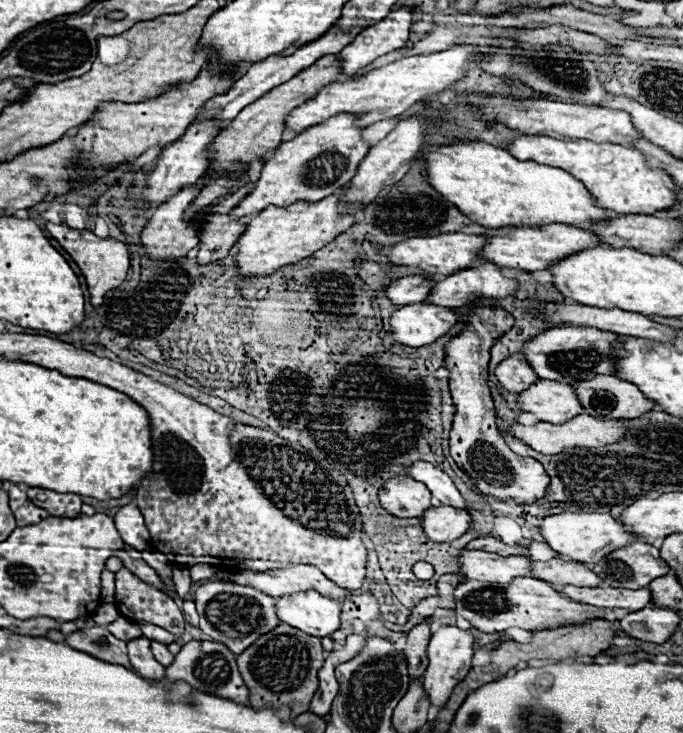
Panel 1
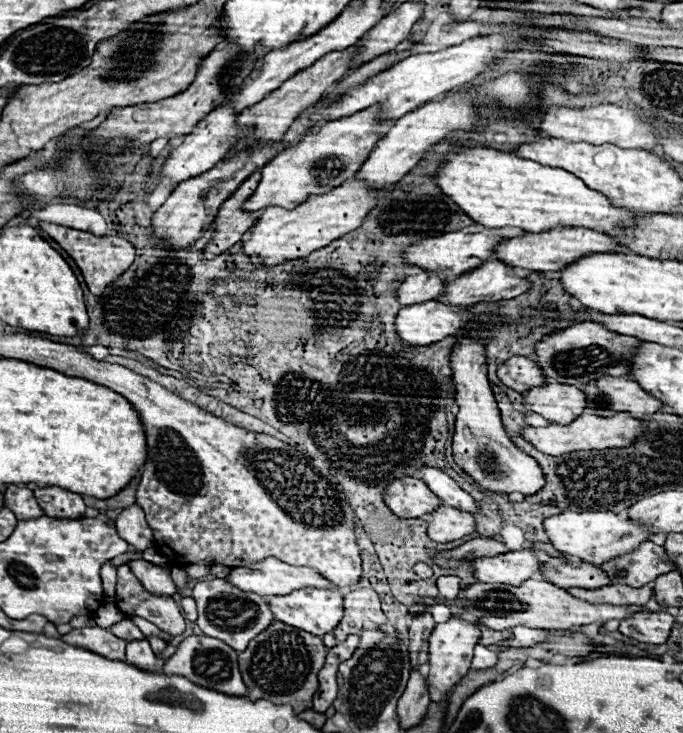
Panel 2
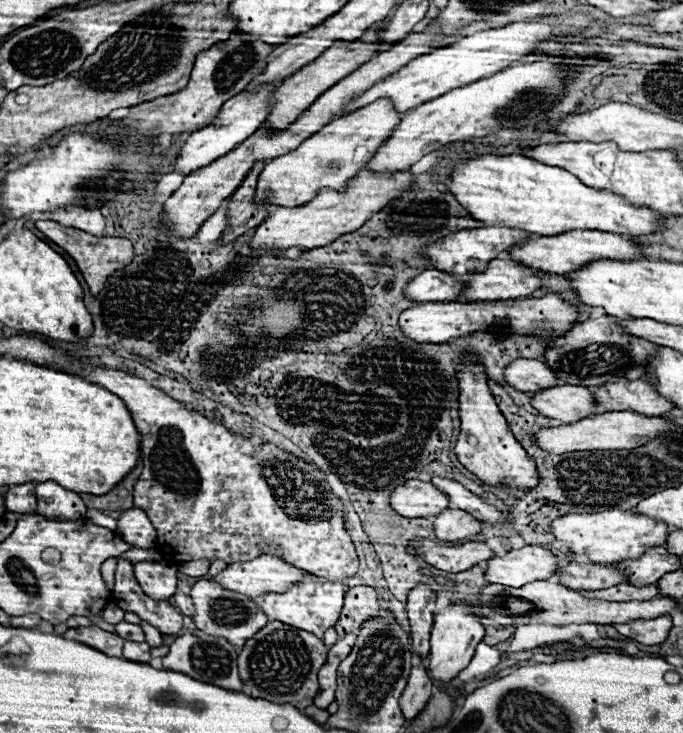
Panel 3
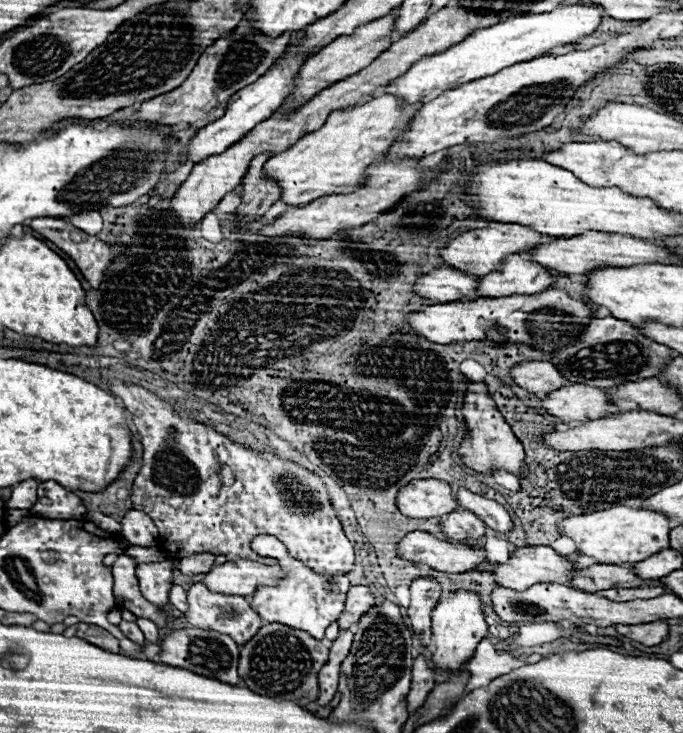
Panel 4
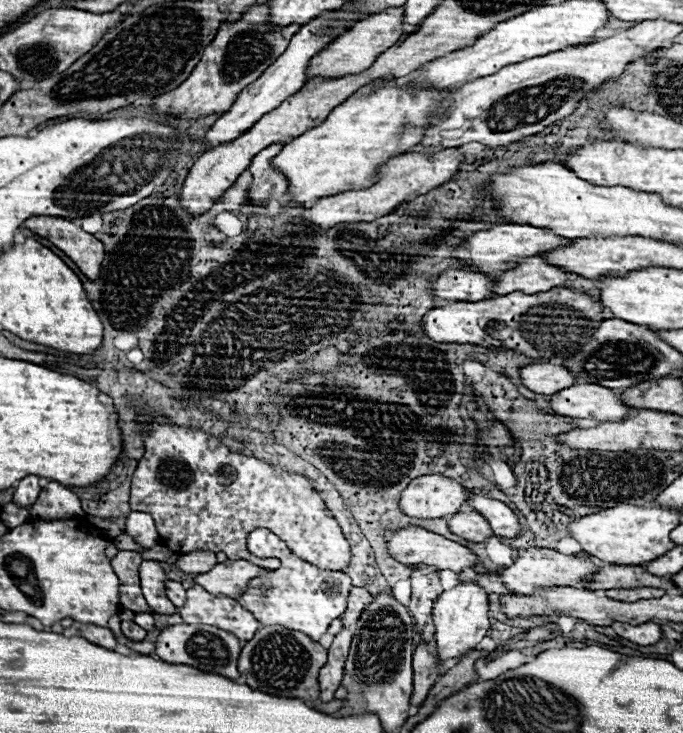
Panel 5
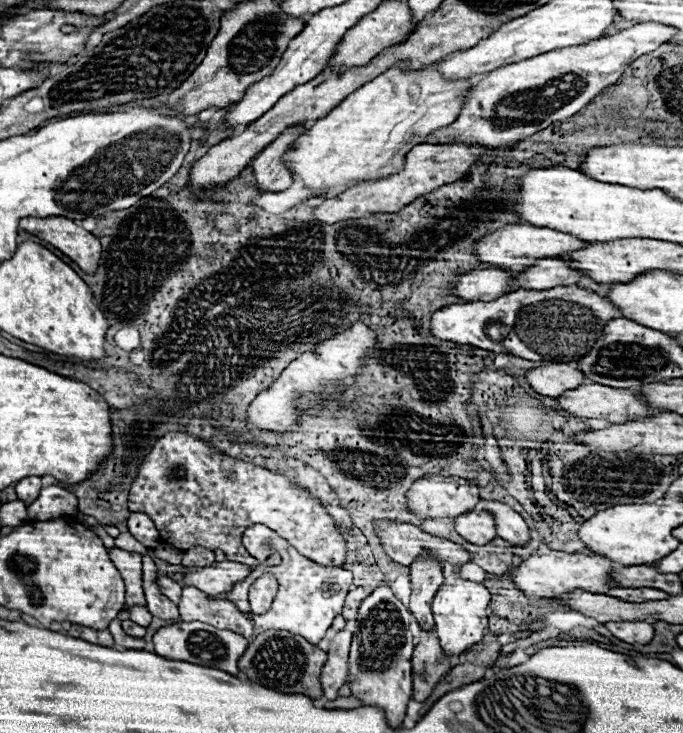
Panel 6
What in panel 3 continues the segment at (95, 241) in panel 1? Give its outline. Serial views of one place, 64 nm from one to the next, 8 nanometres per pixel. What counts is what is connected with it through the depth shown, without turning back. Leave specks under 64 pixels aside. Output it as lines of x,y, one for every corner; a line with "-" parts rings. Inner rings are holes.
36,220
36,228
46,234
52,242
56,242
60,248
64,248
76,262
78,270
82,272
84,280
88,282
92,294
98,294
106,282
106,278
122,268
124,264
130,264
130,260
134,258
134,250
132,250
132,244
130,240
126,238
106,238
106,236
92,236
92,234
86,234
82,230
76,230
76,228
70,228
70,226
62,226
58,222
52,222
52,220

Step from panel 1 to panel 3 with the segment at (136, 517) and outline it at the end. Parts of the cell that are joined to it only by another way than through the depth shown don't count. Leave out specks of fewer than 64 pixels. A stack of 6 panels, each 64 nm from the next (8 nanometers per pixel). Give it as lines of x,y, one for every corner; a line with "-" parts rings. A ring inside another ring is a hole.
130,508
120,516
118,534
124,542
136,548
150,549
158,544
156,528
150,524
148,516
138,508

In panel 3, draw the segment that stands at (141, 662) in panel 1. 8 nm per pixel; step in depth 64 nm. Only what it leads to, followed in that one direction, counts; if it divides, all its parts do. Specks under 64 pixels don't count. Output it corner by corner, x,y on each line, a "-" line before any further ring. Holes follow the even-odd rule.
126,642
123,648
123,658
136,660
136,662
150,662
150,646
146,642

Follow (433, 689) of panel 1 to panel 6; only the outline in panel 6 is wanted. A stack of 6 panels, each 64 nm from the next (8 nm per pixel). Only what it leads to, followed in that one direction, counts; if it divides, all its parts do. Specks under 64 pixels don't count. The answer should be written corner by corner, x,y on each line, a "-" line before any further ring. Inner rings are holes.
454,572
454,576
456,576
454,584
442,584
432,600
432,612
440,646
448,656
464,652
466,648
482,642
488,630
488,604
490,604
490,592
484,584
464,580
460,572

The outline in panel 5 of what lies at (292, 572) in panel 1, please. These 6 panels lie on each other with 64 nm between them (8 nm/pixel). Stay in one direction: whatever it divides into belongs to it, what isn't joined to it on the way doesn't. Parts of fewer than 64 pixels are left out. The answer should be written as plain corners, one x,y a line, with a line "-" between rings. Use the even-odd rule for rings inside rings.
226,560
216,564
212,570
194,576
194,584
206,588
206,592
214,596
230,596
236,598
248,584
248,580
256,578
264,568
250,564
246,560

